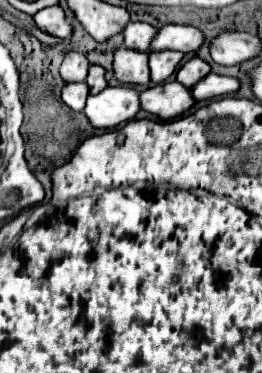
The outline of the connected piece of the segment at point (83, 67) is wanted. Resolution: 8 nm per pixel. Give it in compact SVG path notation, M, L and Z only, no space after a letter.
M67 52L61 64L61 78L65 82L83 82L87 76L87 68L89 68L89 62L83 54Z

